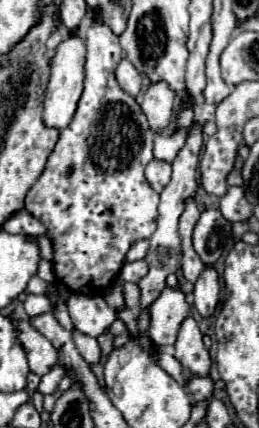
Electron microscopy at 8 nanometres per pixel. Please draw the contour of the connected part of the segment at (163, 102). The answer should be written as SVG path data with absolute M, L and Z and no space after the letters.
M164 81L150 83L150 87L144 93L142 111L148 117L148 123L154 131L164 129L174 115L174 93L172 93L172 89L168 89L168 85L164 85Z

